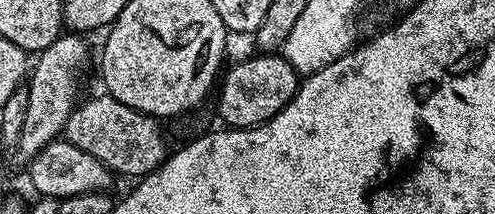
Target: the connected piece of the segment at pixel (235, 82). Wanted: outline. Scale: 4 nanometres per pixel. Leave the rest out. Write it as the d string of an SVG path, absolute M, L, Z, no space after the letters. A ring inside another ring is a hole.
M256 54L250 60L241 60L229 73L224 73L223 79L220 81L221 93L217 96L217 112L221 115L222 125L231 128L253 128L256 124L266 124L271 118L275 118L275 114L279 114L279 110L283 110L283 106L287 106L287 102L291 102L293 95L297 93L299 87L299 77L295 69L290 66L284 56L280 54Z

